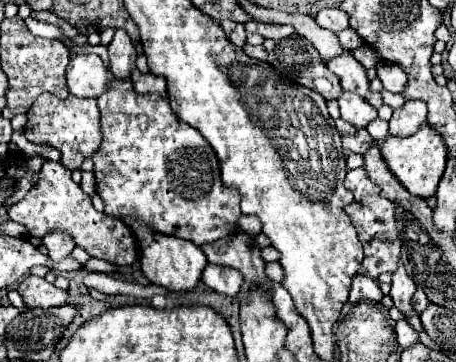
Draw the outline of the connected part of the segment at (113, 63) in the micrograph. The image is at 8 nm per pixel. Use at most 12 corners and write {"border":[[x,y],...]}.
{"border":[[124,30],[108,44],[110,72],[120,80],[136,70],[138,52]]}

